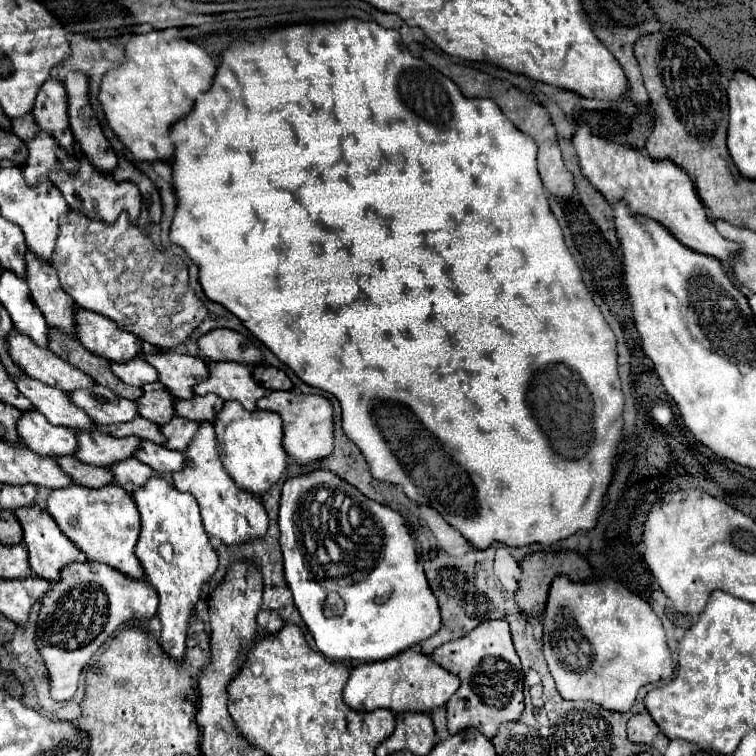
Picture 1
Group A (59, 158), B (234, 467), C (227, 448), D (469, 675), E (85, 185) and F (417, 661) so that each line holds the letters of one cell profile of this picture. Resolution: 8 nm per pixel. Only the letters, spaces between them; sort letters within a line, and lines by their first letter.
A
B C
D
E
F

